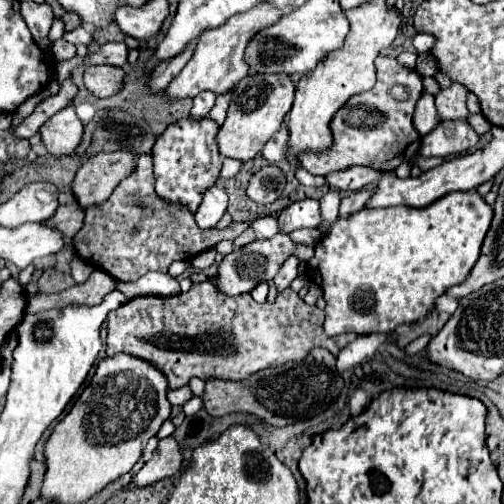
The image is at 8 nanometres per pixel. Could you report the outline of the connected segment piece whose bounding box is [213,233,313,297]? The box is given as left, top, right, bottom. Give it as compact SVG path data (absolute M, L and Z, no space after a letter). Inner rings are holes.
M277 233L271 239L261 239L261 241L253 241L241 249L235 249L233 253L229 253L217 267L215 277L215 287L219 293L227 295L227 297L235 297L241 293L249 293L257 283L261 281L269 281L277 275L281 263L289 257L289 255L297 255L297 259L301 261L309 261L313 255L313 247L307 245L297 245L289 239L289 235Z

